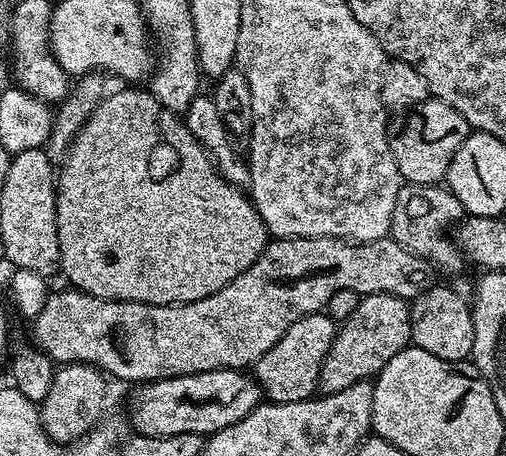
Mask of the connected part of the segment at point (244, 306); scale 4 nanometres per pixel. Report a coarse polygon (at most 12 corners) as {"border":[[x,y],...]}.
{"border":[[391,238],[273,239],[189,304],[53,291],[57,365],[165,380],[244,370],[338,290],[412,302]]}

